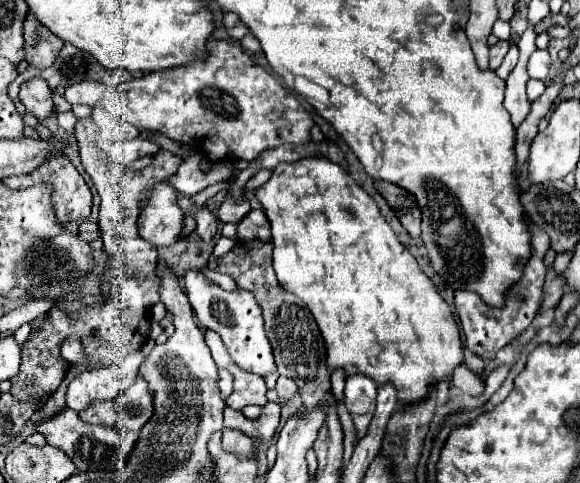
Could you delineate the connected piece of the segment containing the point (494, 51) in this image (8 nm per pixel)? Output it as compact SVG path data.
M498 40L498 44L490 48L490 70L496 70L502 64L502 58L506 56L508 48L510 48L508 40Z

